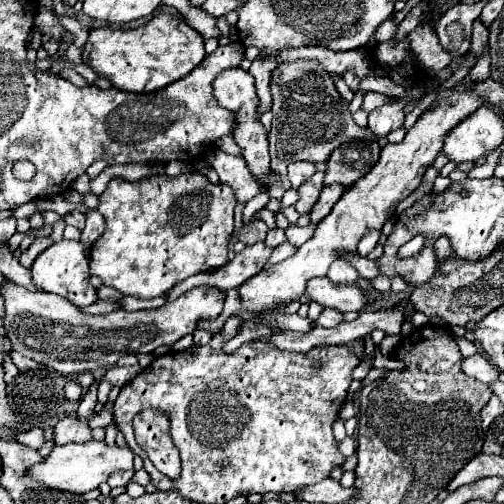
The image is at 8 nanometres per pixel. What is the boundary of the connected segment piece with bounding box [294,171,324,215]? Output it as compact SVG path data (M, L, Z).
M318 171L318 173L314 173L314 177L310 177L310 179L298 189L298 193L300 193L300 201L298 201L294 207L296 207L296 211L298 211L300 215L312 211L314 203L316 203L318 197L320 197L322 187L324 187L324 173Z

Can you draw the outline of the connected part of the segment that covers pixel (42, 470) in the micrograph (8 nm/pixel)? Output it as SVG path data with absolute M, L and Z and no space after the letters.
M90 439L86 443L68 443L62 447L54 447L54 451L42 463L30 469L30 477L36 477L36 481L52 489L82 495L96 489L100 483L108 481L110 473L132 469L132 459L134 459L134 453L128 447L118 447L118 445L110 447L104 441Z

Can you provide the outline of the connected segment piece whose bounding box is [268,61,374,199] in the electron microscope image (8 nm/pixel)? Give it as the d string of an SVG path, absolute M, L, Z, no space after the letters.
M292 61L280 63L280 67L272 73L272 129L268 133L270 141L270 171L280 175L278 181L272 183L268 195L274 199L282 199L284 191L288 191L286 167L294 161L314 161L326 163L330 153L346 141L356 137L374 137L368 129L362 129L354 123L352 113L348 109L348 101L340 97L336 85L328 71L324 71L324 83L316 83L322 77L322 65L318 61Z

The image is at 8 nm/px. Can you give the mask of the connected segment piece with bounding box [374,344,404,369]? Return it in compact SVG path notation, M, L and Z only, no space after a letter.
M375 344L374 348L374 367L378 367L378 369L404 369L404 363L400 363L400 361L396 361L396 359L390 359L390 357L384 357L380 352L379 344Z

